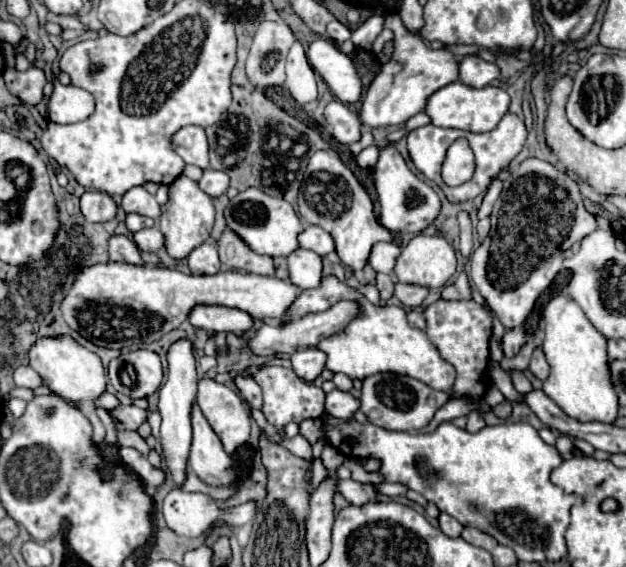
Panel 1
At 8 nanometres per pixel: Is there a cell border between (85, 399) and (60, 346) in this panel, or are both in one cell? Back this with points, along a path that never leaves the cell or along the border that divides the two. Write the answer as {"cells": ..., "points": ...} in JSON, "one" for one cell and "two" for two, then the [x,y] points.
{"cells":"one","points":[[81,371]]}

